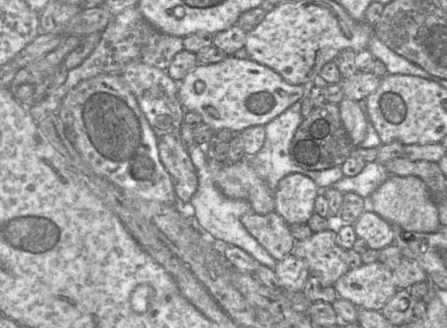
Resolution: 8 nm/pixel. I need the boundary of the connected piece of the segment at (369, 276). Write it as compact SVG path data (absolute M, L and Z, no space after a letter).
M379 261L349 269L333 288L339 298L373 311L381 311L398 290L393 271Z

